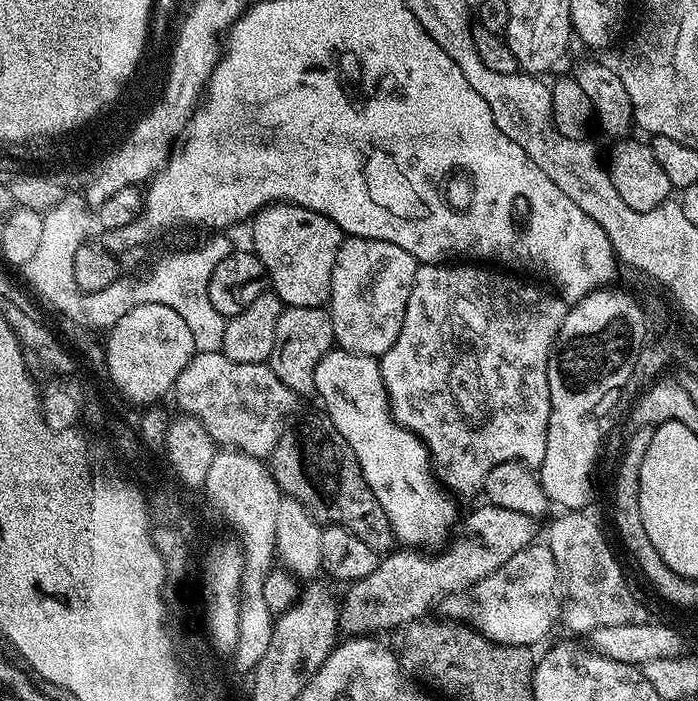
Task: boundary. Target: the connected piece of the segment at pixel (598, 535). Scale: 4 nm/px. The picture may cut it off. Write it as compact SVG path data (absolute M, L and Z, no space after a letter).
M565 511L548 528L546 543L558 566L560 601L559 619L574 631L583 633L598 626L626 624L633 619L636 604L628 589L628 580L604 537L604 532L583 511Z

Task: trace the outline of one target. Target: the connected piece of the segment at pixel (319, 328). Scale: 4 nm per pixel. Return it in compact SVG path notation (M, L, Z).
M285 307L284 313L278 318L278 330L274 330L274 350L266 363L297 397L311 397L316 391L314 370L318 370L318 362L322 362L324 355L332 351L335 344L334 322L327 307Z

